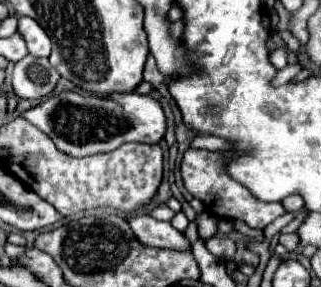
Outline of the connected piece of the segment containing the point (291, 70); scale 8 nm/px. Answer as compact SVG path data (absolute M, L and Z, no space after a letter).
M288 65L288 67L284 67L282 71L278 71L270 83L272 83L274 87L284 85L284 83L288 83L288 81L298 73L298 71L300 71L300 65Z

